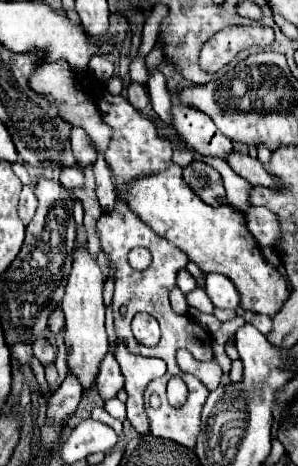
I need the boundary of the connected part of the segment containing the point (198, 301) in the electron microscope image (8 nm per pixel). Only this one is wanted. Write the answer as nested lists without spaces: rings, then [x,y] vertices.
[[[193,290],[189,294],[185,294],[185,300],[189,306],[197,308],[203,314],[213,314],[213,304],[209,300],[209,296],[205,294],[205,290]]]

